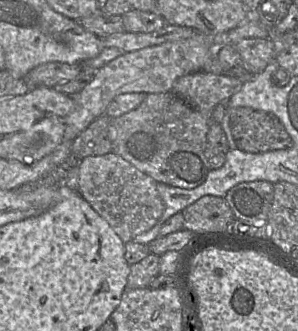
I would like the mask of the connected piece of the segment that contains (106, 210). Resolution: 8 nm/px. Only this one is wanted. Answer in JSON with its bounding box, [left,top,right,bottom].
[76,152,164,243]

